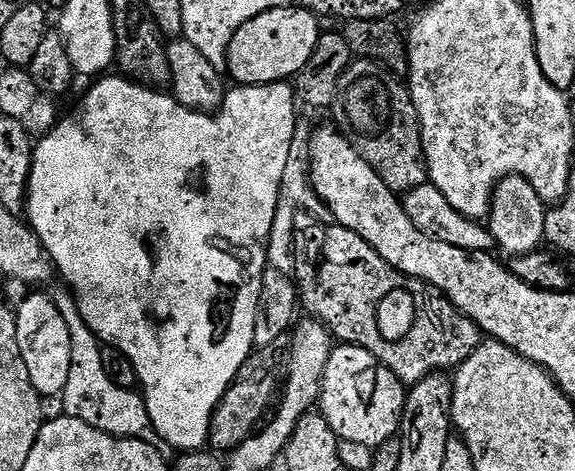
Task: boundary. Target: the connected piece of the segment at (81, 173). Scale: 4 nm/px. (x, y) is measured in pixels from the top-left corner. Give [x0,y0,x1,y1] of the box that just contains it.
[24,76,299,451]

